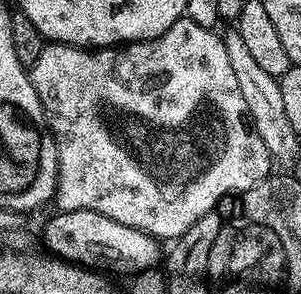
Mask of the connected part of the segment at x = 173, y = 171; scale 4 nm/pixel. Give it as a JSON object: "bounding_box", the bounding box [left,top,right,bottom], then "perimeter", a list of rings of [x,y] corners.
{"bounding_box":[29,16,273,239],"perimeter":[[[183,16],[177,23],[173,23],[173,27],[169,27],[169,31],[165,31],[165,35],[161,35],[156,41],[133,41],[126,47],[103,47],[96,51],[91,47],[76,47],[73,45],[60,45],[58,43],[44,44],[37,63],[33,63],[29,67],[29,76],[33,87],[37,91],[37,95],[41,99],[41,107],[44,115],[47,116],[47,125],[51,128],[51,133],[55,137],[57,143],[57,155],[59,156],[59,174],[57,175],[57,183],[55,184],[54,204],[59,204],[58,208],[62,211],[81,211],[88,209],[89,211],[97,211],[101,215],[109,215],[109,219],[117,219],[117,223],[125,223],[125,227],[137,227],[141,231],[145,231],[150,237],[156,239],[164,239],[163,237],[171,237],[170,239],[178,239],[183,237],[189,231],[189,227],[193,227],[203,218],[206,213],[212,212],[216,208],[215,205],[222,197],[238,195],[243,193],[249,187],[253,187],[257,183],[261,183],[272,172],[273,158],[269,150],[265,147],[265,143],[261,143],[261,135],[257,135],[255,126],[251,124],[251,116],[247,114],[244,96],[241,95],[240,86],[237,84],[236,73],[232,70],[229,63],[228,52],[225,51],[225,43],[222,36],[215,29],[206,29],[201,27],[201,23],[193,23],[189,18]]]}

